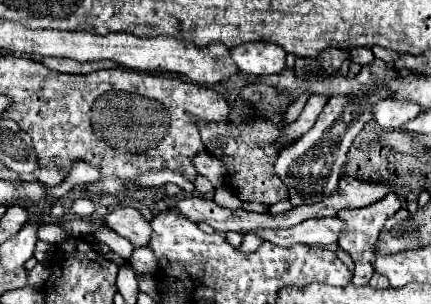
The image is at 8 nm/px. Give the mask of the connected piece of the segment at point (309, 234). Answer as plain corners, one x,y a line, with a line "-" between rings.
338,216
334,218
318,218
306,220
294,228
286,230
258,230
256,234
268,242
278,246
294,246
294,244
308,244
308,246
332,246
338,242
344,230
344,220

